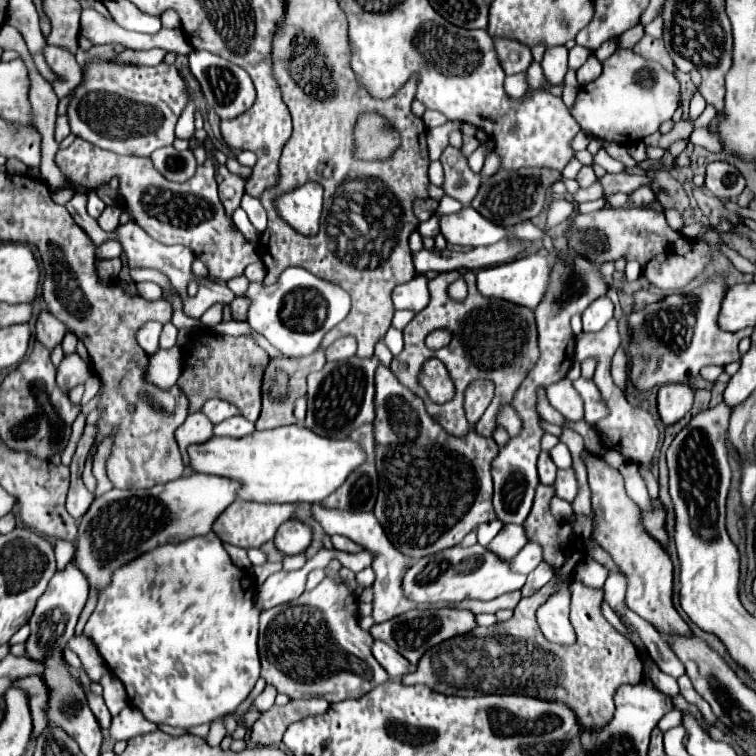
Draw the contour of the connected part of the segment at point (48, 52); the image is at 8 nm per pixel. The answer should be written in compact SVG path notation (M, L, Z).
M45 45L43 47L43 57L47 61L47 65L61 75L61 81L53 83L53 89L57 93L59 99L63 99L71 89L75 89L81 81L81 69L77 65L75 56L68 52L63 47L53 47L53 45Z

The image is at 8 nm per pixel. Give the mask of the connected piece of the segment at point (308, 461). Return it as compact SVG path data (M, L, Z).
M299 425L277 427L271 431L253 431L251 435L245 435L241 439L211 437L205 443L189 447L187 455L193 473L209 473L209 475L233 479L241 483L241 491L237 491L237 499L257 501L257 503L299 503L299 501L321 503L327 495L331 495L337 487L343 485L343 481L355 467L365 463L363 449L351 439L339 441L339 439L319 437L307 427L299 427Z

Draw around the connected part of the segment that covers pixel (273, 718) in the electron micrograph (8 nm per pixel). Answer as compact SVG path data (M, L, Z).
M297 699L297 701L289 701L283 707L273 705L255 721L251 729L251 739L259 745L279 745L285 729L293 721L309 715L325 713L327 707L329 703L325 699Z

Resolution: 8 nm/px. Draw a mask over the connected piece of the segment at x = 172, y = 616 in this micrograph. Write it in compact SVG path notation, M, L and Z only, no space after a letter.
M215 533L193 537L177 545L161 545L147 555L137 557L133 563L123 565L113 573L111 585L101 593L97 607L93 615L89 617L85 625L85 635L97 645L99 653L103 655L109 669L121 679L121 683L127 689L129 703L137 707L143 717L155 725L171 725L171 727L195 727L201 723L211 723L213 719L219 719L227 713L235 713L235 709L247 699L247 695L253 691L261 663L259 663L259 649L257 649L257 637L259 637L259 609L255 609L255 581L251 581L251 575L239 567L233 565L227 551L223 549L223 543L219 543L219 537Z

